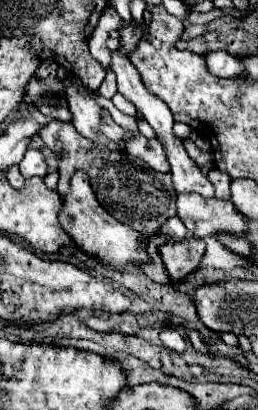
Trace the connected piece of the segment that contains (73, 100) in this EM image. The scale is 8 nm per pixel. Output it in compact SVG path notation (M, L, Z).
M68 87L66 89L66 99L68 99L68 107L72 113L72 125L76 127L76 131L84 137L88 137L90 141L94 141L98 147L106 147L110 151L122 151L126 147L124 141L110 141L106 135L100 133L100 107L96 105L96 101L86 95L76 91L76 87Z

